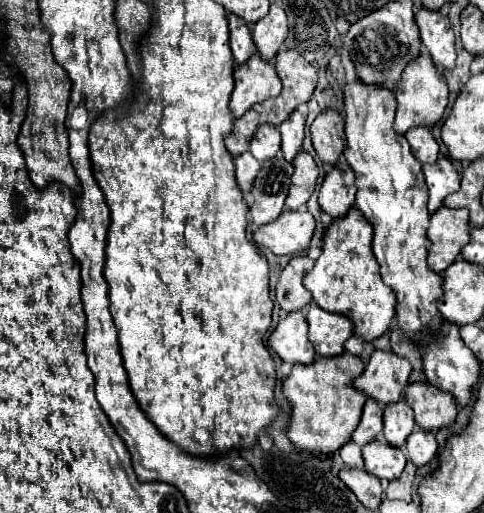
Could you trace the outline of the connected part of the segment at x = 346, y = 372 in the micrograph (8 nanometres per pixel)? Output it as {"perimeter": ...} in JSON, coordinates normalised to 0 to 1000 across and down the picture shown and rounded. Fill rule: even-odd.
{"perimeter":[[[719,686],[682,698],[653,698],[645,710],[607,710],[583,760],[603,784],[595,854],[616,877],[686,885],[723,858],[756,784],[752,764],[740,764],[727,752],[727,741],[744,733],[744,725],[752,725],[752,706]]]}

